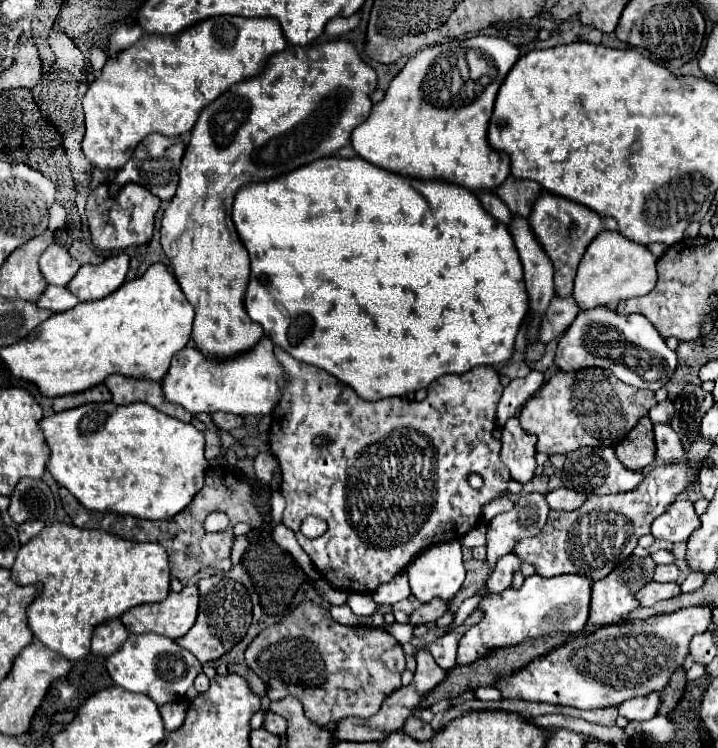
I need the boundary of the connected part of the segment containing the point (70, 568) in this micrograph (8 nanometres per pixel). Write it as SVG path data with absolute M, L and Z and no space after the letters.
M65 522L45 526L37 538L21 546L11 578L21 586L43 582L43 592L27 610L29 628L37 640L67 660L89 654L91 632L97 624L119 618L133 606L165 600L171 580L163 546L123 540L105 530L81 530Z

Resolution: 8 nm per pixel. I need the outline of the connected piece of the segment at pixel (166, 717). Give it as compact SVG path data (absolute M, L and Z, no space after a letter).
M181 700L179 702L167 702L167 704L159 706L159 714L161 714L163 722L165 722L165 730L167 732L173 732L183 724L187 706L189 706L187 700L185 702L181 702Z

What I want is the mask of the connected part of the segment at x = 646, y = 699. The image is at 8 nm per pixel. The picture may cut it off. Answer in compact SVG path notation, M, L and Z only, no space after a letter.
M651 692L641 698L631 698L629 702L619 704L619 714L627 720L651 720L659 708L659 694Z

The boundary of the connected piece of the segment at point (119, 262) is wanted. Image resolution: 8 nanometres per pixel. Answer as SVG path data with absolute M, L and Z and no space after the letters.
M127 254L111 256L101 264L83 264L67 286L69 290L73 290L73 294L81 298L81 302L99 300L115 292L125 282L127 270L129 270Z

